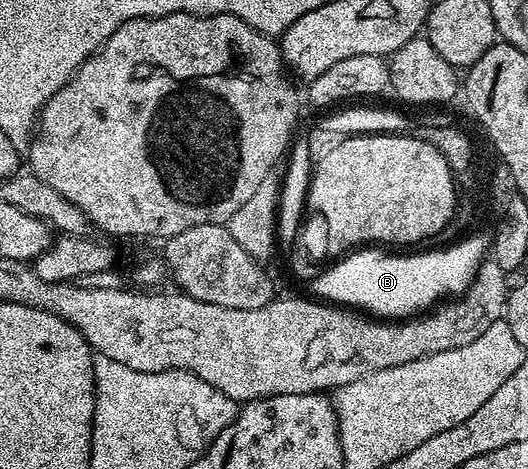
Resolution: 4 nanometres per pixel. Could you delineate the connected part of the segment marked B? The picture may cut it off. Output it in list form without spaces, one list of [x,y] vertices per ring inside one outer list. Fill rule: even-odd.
[[[492,232],[468,234],[429,253],[382,255],[382,250],[363,247],[340,258],[312,280],[320,300],[360,309],[384,319],[410,318],[432,308],[441,300],[456,297],[476,278],[478,269],[492,248]]]

